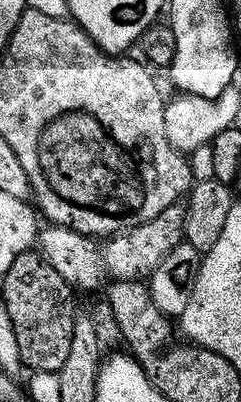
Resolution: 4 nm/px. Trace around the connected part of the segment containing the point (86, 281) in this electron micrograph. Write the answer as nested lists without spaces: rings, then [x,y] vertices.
[[[179,201],[168,205],[159,212],[154,219],[145,221],[141,225],[133,226],[132,229],[118,235],[112,235],[103,243],[98,239],[89,237],[88,234],[75,232],[66,226],[48,225],[38,231],[37,250],[41,257],[45,258],[59,276],[67,280],[74,289],[95,290],[109,276],[112,281],[134,281],[140,276],[148,276],[163,262],[164,257],[184,241],[186,228],[185,202]]]

